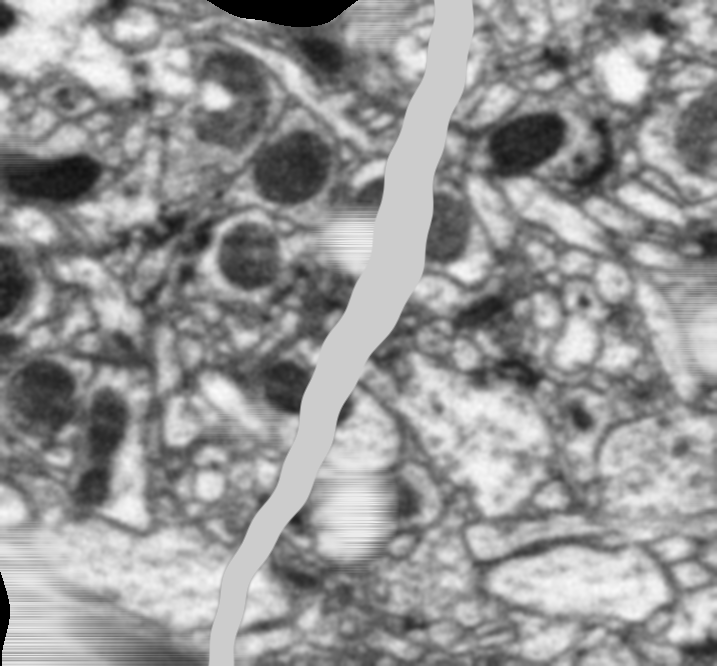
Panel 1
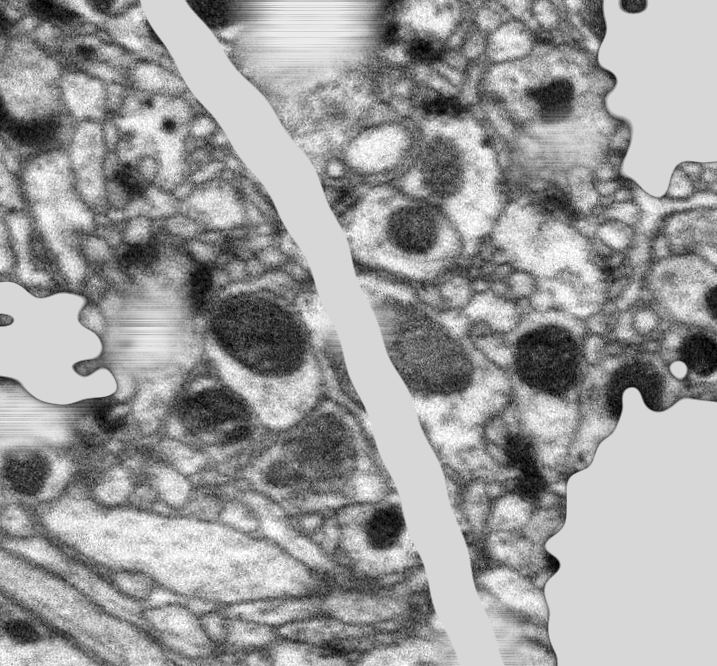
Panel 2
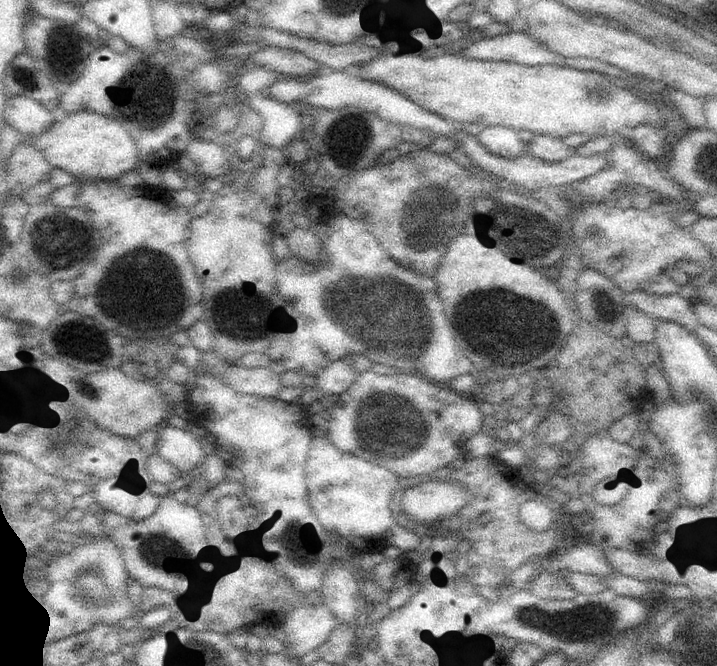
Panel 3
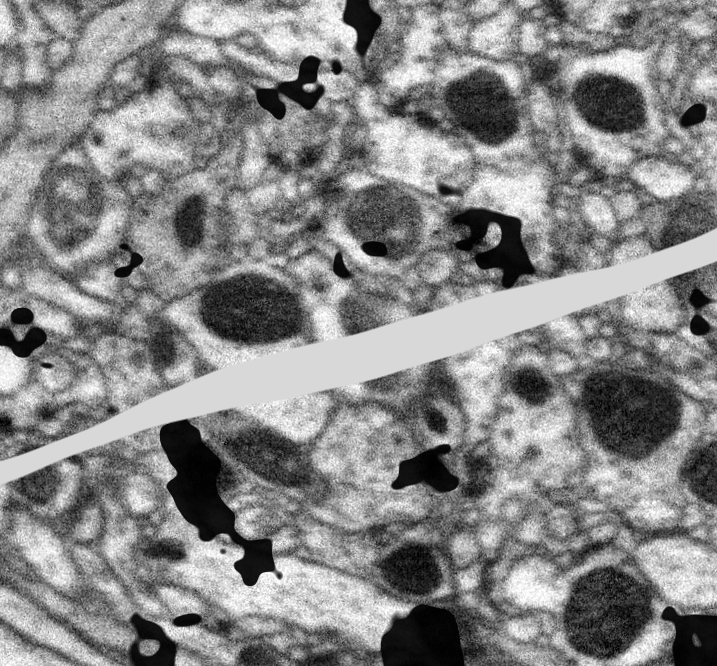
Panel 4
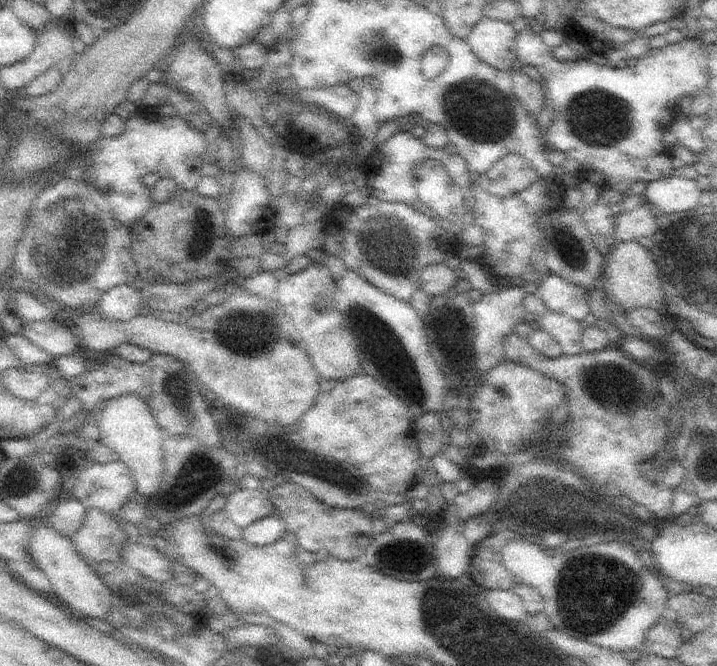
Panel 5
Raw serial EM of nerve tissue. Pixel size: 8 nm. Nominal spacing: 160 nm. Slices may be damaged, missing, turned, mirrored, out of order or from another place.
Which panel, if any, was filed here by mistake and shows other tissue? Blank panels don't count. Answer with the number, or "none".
none

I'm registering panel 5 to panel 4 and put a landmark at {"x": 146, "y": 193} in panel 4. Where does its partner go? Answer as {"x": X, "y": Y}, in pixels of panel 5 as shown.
{"x": 152, "y": 212}

